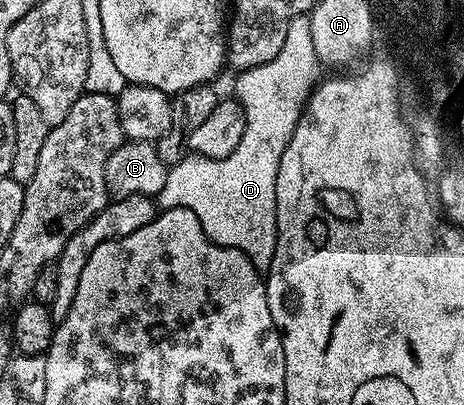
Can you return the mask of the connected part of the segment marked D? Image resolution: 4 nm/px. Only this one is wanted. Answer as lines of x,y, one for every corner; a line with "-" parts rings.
308,16
294,18
286,29
286,42
282,42
282,50
270,58
262,66
248,68
235,78
235,99
239,100
244,111
244,129
242,142
224,160
211,160
205,156
185,154
182,162
171,165
166,174
166,186
162,186
158,197
161,209
185,208
198,214
198,222
202,222
202,230
215,244
221,244
234,250
242,250
250,258
252,265
260,273
267,273
276,249
276,175
282,158
282,150
286,150
286,142
294,134
296,124
300,121
300,113
308,103
308,96
317,83
316,68
318,61
314,50
314,38
310,38

